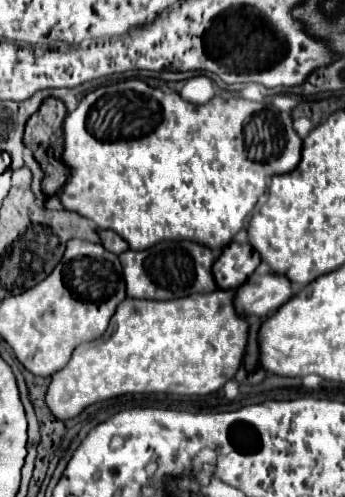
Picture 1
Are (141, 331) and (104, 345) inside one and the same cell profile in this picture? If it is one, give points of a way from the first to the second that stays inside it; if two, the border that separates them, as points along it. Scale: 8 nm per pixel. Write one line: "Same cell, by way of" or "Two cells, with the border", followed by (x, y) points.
Same cell, by way of (117, 352)

